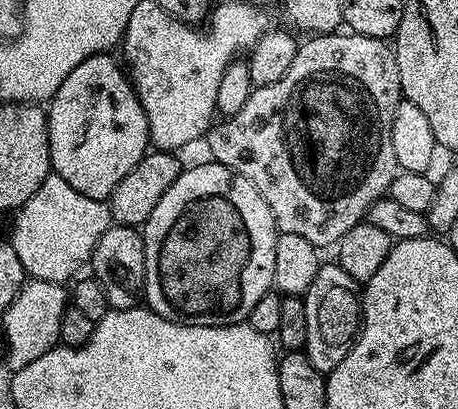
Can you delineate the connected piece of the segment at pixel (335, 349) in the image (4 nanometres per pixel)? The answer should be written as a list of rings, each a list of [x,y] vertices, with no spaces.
[[[337,262],[319,266],[316,281],[306,290],[304,302],[308,313],[308,337],[304,354],[317,371],[329,373],[348,357],[350,346],[360,330],[363,296],[360,285]]]

